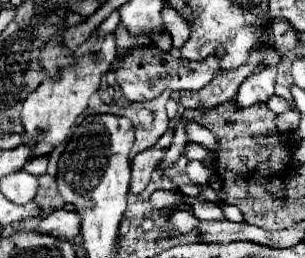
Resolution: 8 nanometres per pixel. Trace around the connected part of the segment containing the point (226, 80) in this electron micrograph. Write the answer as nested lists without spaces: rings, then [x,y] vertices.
[[[255,50],[251,52],[249,62],[245,66],[239,66],[227,72],[223,70],[217,72],[211,84],[207,84],[201,92],[181,92],[181,106],[183,108],[215,108],[217,104],[231,100],[237,94],[241,82],[255,72],[261,56],[265,56],[267,52],[269,50]]]

